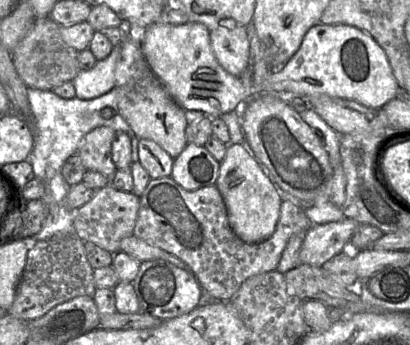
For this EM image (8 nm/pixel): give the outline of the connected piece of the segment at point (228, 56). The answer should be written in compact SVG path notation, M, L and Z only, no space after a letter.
M232 19L222 20L216 29L210 31L210 42L219 64L228 73L239 77L249 64L250 43L246 27L238 25Z

